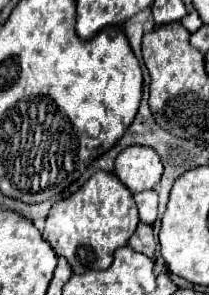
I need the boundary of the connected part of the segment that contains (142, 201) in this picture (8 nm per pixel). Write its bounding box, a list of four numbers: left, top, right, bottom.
[134,190,158,224]

